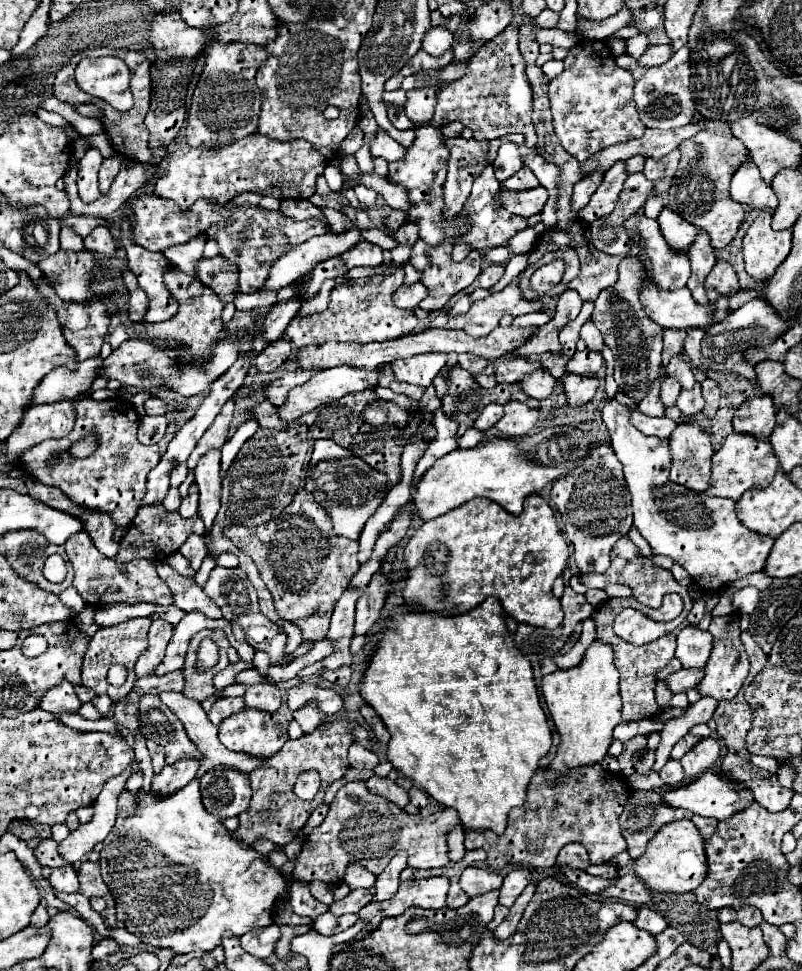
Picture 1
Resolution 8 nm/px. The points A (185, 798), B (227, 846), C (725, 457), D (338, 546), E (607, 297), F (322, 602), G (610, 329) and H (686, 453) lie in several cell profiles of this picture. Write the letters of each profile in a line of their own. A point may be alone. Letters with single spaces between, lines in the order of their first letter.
A B
C
D F
E G
H

